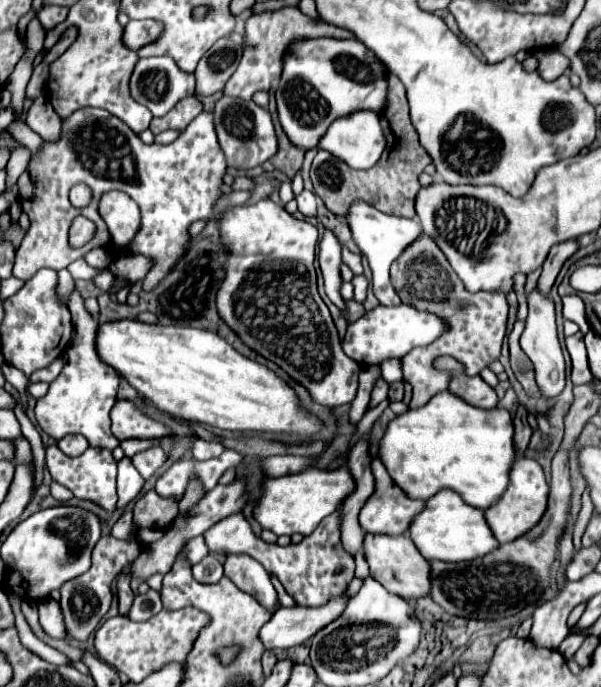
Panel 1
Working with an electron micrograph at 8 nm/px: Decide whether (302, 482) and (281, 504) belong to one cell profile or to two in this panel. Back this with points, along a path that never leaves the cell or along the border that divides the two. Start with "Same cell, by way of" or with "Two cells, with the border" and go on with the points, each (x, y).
Same cell, by way of (293, 497)

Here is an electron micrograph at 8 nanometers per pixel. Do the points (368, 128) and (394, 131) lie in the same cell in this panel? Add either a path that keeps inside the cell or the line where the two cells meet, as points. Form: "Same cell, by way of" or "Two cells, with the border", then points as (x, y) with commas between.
Two cells, with the border (370, 168), (377, 164), (386, 147), (386, 137), (382, 132), (378, 112)

